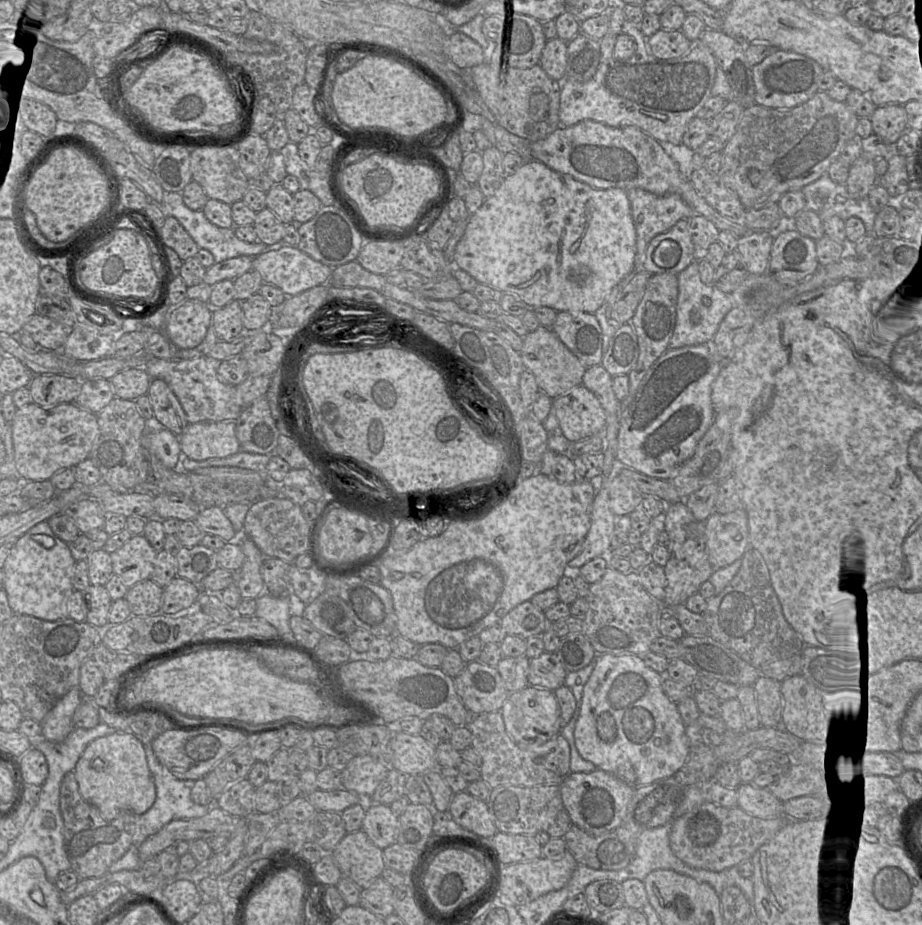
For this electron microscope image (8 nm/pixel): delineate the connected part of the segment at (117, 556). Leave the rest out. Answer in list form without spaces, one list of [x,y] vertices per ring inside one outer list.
[[[134,535],[111,555],[113,574],[128,588],[151,578],[157,552],[143,535]]]

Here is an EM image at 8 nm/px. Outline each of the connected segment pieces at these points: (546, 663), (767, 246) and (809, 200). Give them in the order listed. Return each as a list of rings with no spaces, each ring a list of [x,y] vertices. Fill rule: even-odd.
[[[543,652],[530,659],[528,685],[555,691],[564,685],[567,673],[556,653]]]
[[[750,230],[738,237],[738,251],[742,254],[749,273],[770,272],[770,253],[777,233],[768,230]]]
[[[827,172],[816,181],[804,186],[801,191],[803,191],[806,199],[806,208],[815,211],[822,220],[826,220],[833,216],[840,217],[844,221],[851,217],[857,217],[863,221],[867,232],[873,232],[877,213],[873,209],[868,198],[851,198],[846,185],[835,182]]]

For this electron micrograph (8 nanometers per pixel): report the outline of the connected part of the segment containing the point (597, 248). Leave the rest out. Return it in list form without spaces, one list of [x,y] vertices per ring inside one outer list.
[[[529,160],[514,173],[507,175],[496,192],[486,198],[483,205],[472,214],[466,230],[453,254],[453,265],[472,276],[478,283],[516,296],[530,307],[549,307],[557,312],[581,311],[594,313],[610,294],[613,287],[620,283],[635,269],[636,228],[632,218],[627,190],[622,188],[596,189],[574,177],[551,169],[538,160]]]

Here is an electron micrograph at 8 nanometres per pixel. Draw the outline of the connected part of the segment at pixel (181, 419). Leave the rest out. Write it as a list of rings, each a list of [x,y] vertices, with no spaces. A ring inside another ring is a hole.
[[[152,378],[147,395],[158,423],[179,436],[189,421],[169,385],[162,379]]]

